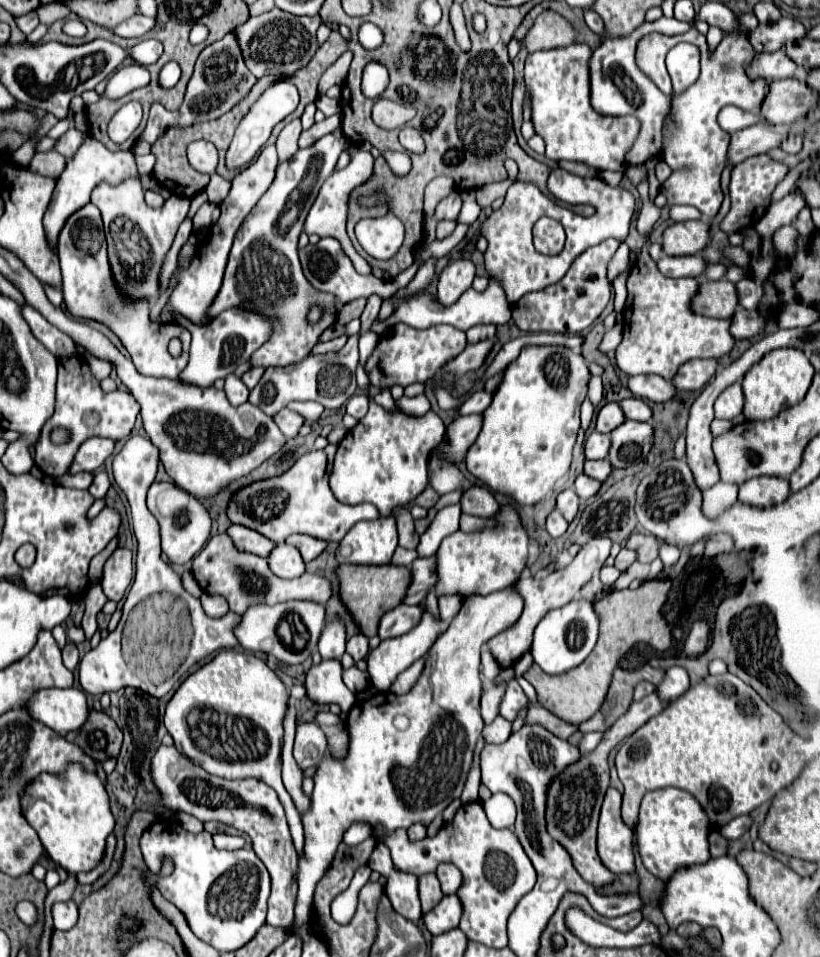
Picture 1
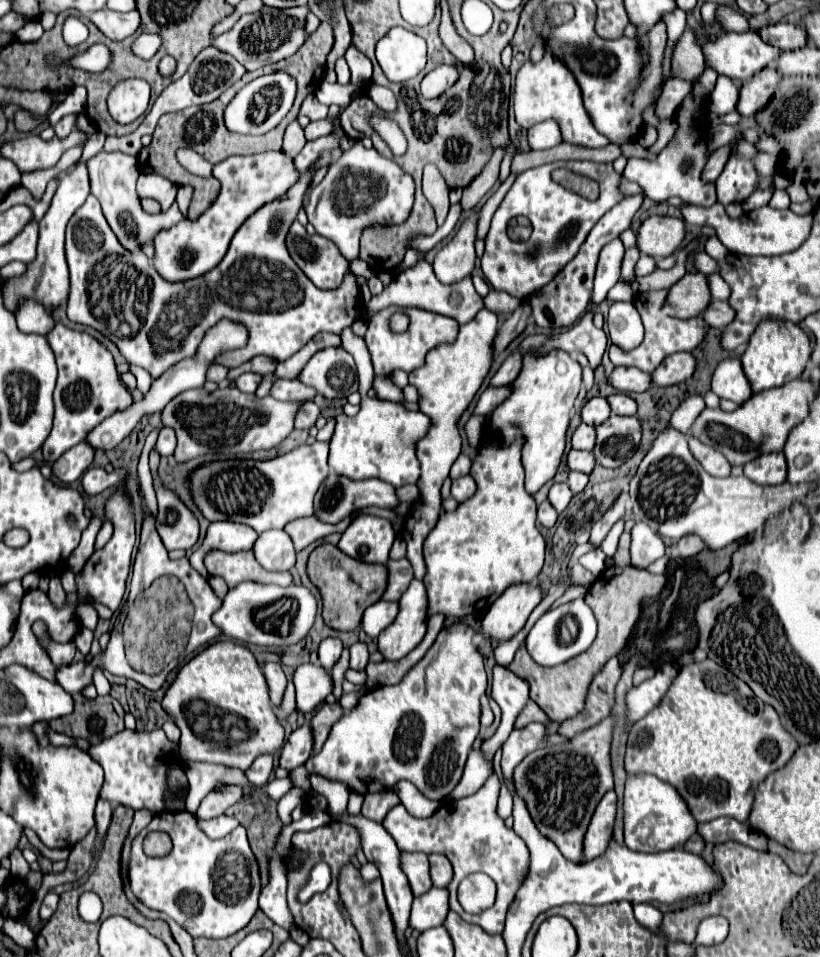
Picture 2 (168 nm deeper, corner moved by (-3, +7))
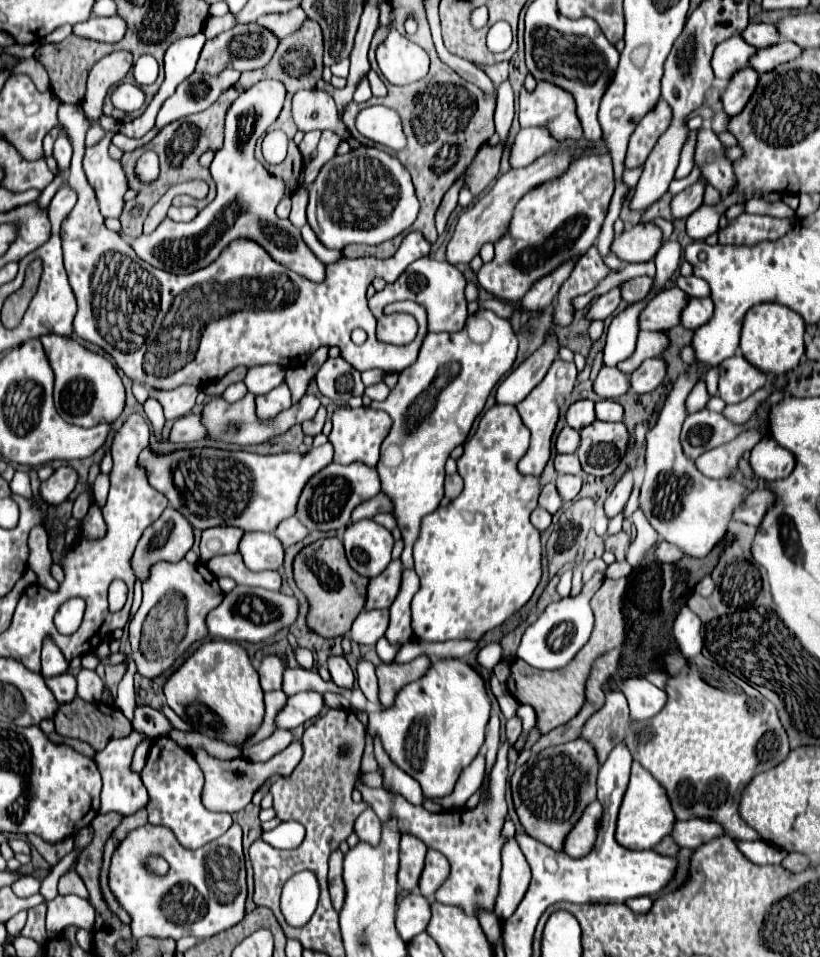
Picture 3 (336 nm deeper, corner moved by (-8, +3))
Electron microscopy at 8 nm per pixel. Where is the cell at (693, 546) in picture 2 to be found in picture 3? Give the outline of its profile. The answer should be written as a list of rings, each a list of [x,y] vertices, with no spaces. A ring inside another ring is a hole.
[[[659,542],[657,548],[655,548],[655,556],[661,562],[679,562],[685,554],[679,548],[675,548],[673,544],[669,544],[669,542]]]

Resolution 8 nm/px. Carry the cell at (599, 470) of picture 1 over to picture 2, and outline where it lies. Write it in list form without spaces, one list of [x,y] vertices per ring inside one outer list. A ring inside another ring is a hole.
[[[570,450],[568,452],[568,468],[576,470],[576,472],[584,472],[590,474],[594,468],[594,456],[592,452],[584,452],[584,450]]]

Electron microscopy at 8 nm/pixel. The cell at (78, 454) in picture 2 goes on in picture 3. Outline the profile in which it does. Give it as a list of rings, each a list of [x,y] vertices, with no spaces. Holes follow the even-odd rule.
[[[61,466],[49,480],[41,484],[41,500],[47,504],[61,504],[77,486],[79,474],[71,466]]]

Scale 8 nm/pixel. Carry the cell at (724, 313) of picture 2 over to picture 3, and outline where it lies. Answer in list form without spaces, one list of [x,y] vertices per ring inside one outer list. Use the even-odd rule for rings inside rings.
[[[689,298],[689,304],[681,314],[681,326],[689,330],[701,328],[713,318],[713,312],[715,312],[715,306],[711,298]]]

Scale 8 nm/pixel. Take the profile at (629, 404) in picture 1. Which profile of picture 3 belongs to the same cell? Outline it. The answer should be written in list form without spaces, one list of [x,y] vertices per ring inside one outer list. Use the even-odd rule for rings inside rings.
[[[601,400],[601,402],[597,402],[597,420],[621,422],[623,414],[625,414],[625,410],[617,400]]]

